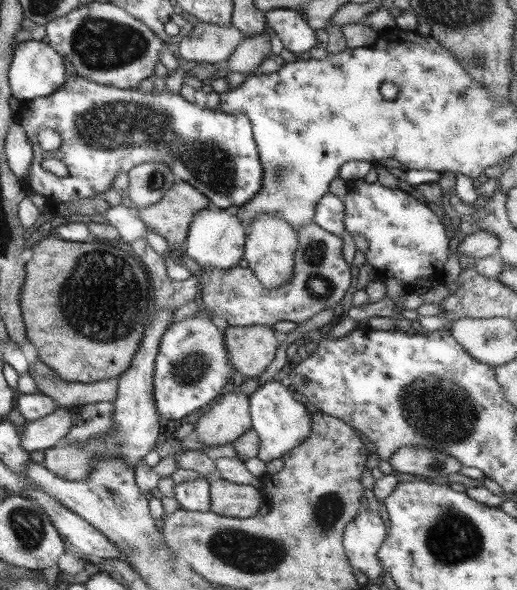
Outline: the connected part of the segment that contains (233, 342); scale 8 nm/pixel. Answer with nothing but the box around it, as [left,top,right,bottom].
[224,325,278,379]

